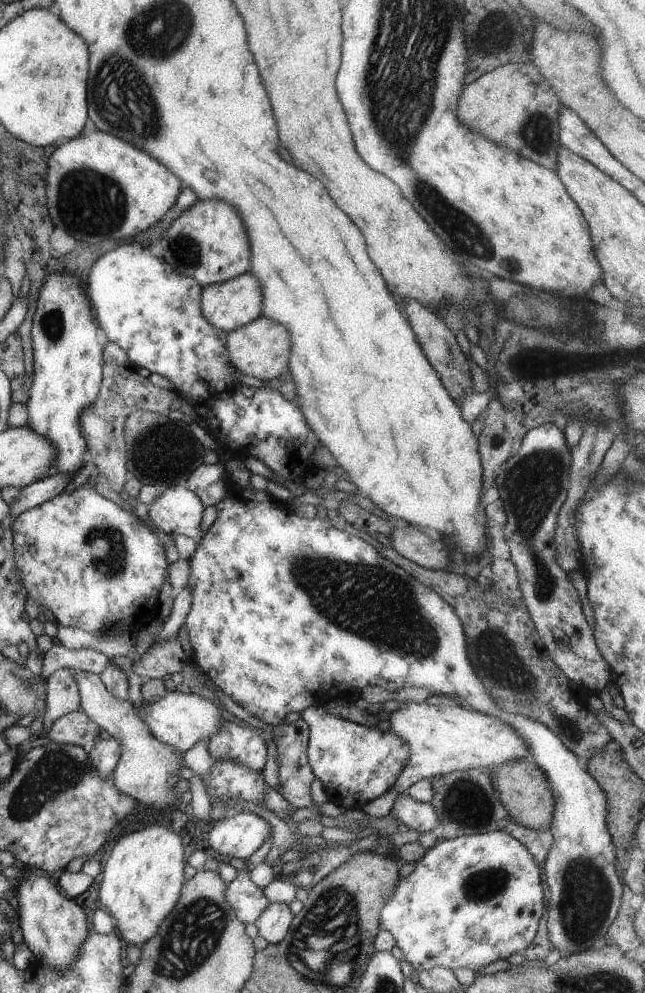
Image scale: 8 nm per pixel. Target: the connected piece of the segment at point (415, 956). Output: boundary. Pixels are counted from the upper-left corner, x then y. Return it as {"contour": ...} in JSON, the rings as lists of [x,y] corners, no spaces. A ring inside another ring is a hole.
{"contour":[[[491,831],[486,833],[477,833],[474,835],[463,835],[454,839],[445,839],[437,842],[437,844],[427,850],[426,854],[415,862],[416,868],[400,878],[397,886],[393,889],[393,894],[380,912],[380,927],[392,933],[392,937],[396,940],[396,945],[404,953],[406,961],[418,973],[422,973],[433,967],[445,967],[452,971],[458,967],[472,969],[476,972],[480,967],[489,965],[499,959],[507,959],[512,954],[520,953],[526,949],[536,937],[542,914],[546,911],[547,892],[544,885],[542,870],[536,865],[532,854],[523,846],[516,838],[503,831]]]}

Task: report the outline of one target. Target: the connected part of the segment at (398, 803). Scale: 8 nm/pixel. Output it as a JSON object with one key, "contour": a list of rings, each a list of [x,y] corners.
{"contour":[[[401,793],[396,798],[390,812],[399,822],[408,829],[429,832],[437,827],[439,819],[430,803],[417,802],[412,796]]]}

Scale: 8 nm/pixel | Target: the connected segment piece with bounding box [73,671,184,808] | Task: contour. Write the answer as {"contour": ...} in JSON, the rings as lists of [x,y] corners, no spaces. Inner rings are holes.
{"contour":[[[85,671],[74,672],[73,678],[81,699],[80,710],[118,742],[121,756],[113,773],[113,784],[117,792],[134,800],[142,800],[148,806],[182,806],[182,799],[173,794],[172,788],[181,780],[176,774],[180,766],[184,766],[183,754],[154,739],[146,724],[138,717],[137,710],[130,700],[122,701],[112,696],[105,688],[103,676]]]}

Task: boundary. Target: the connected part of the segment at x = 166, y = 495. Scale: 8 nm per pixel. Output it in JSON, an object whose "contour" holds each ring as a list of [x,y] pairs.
{"contour":[[[169,487],[148,506],[149,522],[172,538],[183,535],[198,541],[205,535],[200,531],[204,504],[187,487]]]}

